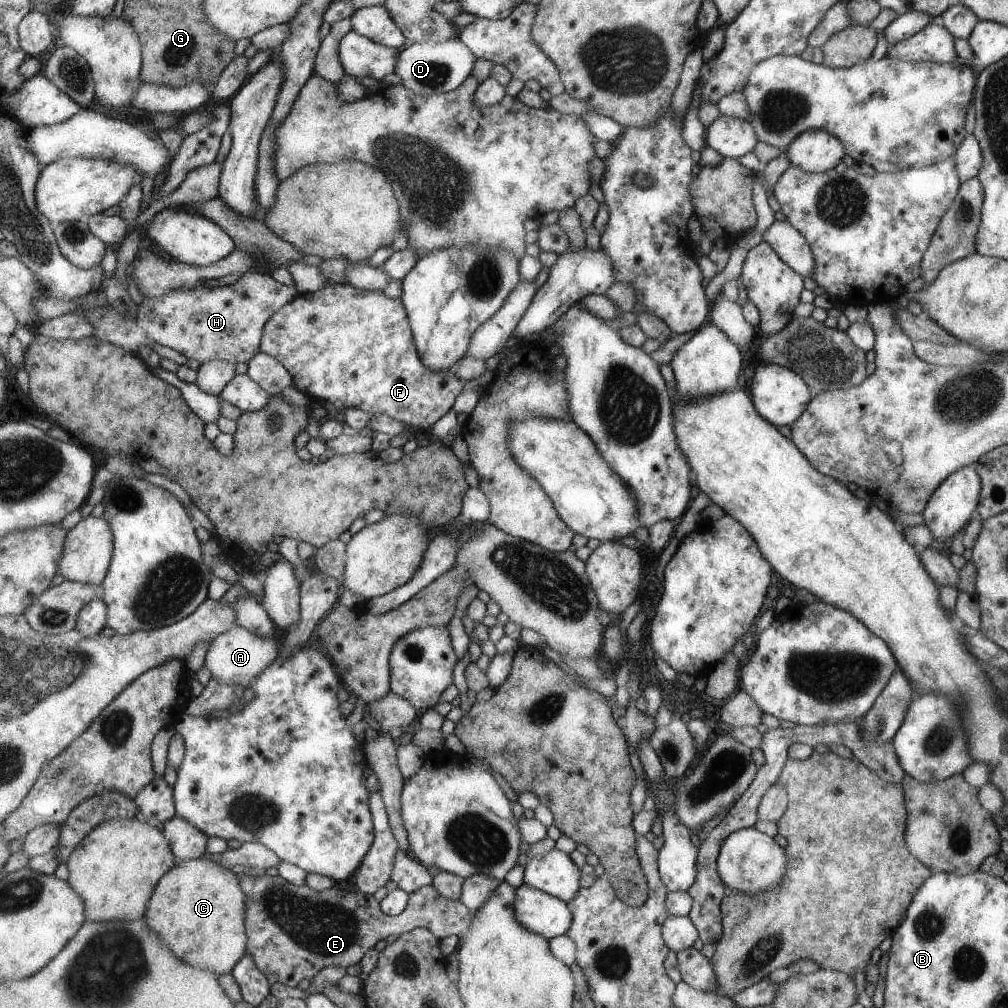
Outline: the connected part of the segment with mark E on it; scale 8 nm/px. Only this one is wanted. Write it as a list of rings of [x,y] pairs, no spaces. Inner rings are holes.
[[[242,873],[237,876],[239,876],[239,886],[247,900],[247,905],[244,906],[244,929],[248,938],[249,956],[252,956],[257,970],[266,977],[271,973],[276,974],[277,982],[289,988],[295,988],[297,982],[303,978],[311,981],[313,976],[325,966],[357,965],[367,950],[373,949],[376,942],[384,940],[389,934],[397,936],[412,928],[423,927],[432,931],[441,940],[446,936],[460,936],[474,917],[473,912],[463,906],[461,901],[443,898],[432,884],[409,893],[405,908],[397,916],[391,916],[380,909],[380,903],[373,899],[373,895],[364,895],[361,891],[351,892],[339,886],[330,886],[324,891],[314,891],[307,885],[293,886],[293,883],[287,882],[279,875],[272,877],[265,873],[258,877],[250,877]]]

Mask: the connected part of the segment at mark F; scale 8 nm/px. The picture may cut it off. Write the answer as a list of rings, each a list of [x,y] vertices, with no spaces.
[[[341,283],[334,285],[327,285],[322,289],[316,290],[312,293],[299,294],[287,304],[281,306],[277,312],[273,313],[268,318],[268,322],[264,325],[263,336],[260,338],[259,352],[265,353],[276,358],[288,370],[289,376],[293,382],[292,386],[301,391],[307,399],[311,402],[317,402],[323,407],[327,413],[337,411],[343,412],[344,408],[359,408],[363,412],[368,412],[370,415],[379,413],[387,415],[389,418],[394,418],[397,422],[402,422],[407,426],[413,428],[425,429],[433,426],[435,422],[439,421],[441,417],[451,408],[455,401],[456,396],[461,392],[464,382],[459,380],[453,370],[443,369],[440,371],[429,370],[416,350],[415,342],[412,338],[411,327],[408,323],[407,311],[405,310],[404,303],[400,298],[392,299],[388,295],[383,294],[382,290],[363,290],[351,286],[349,283]]]

